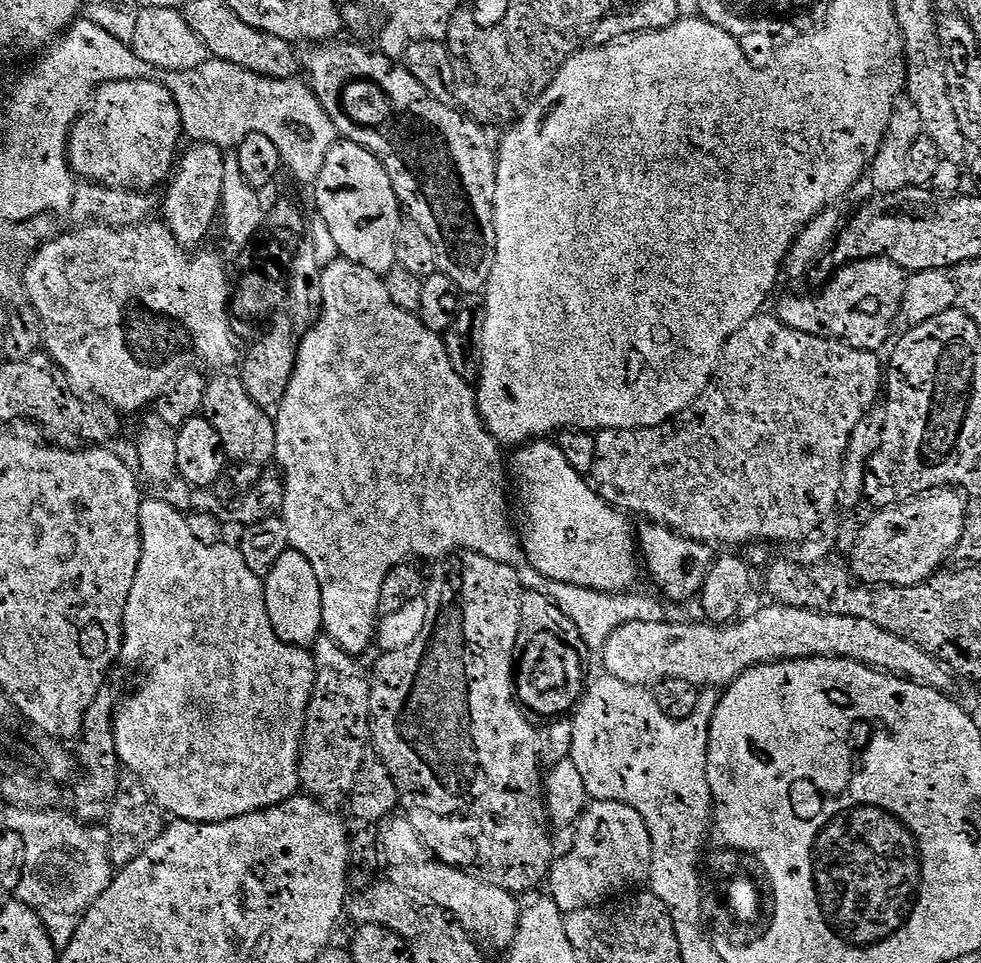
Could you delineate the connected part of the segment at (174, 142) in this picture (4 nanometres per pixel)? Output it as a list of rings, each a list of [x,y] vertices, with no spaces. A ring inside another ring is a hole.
[[[159,79],[110,82],[96,89],[89,105],[72,125],[67,138],[68,163],[81,181],[121,190],[149,190],[173,175],[178,160],[176,147],[182,141],[180,108],[170,89]]]

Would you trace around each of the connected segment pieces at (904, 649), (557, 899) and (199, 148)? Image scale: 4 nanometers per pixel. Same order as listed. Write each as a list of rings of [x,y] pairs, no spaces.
[[[775,602],[769,608],[760,608],[753,616],[745,615],[731,624],[717,626],[707,622],[700,624],[672,624],[662,622],[630,622],[614,629],[609,634],[607,643],[602,649],[604,656],[603,671],[609,676],[618,678],[627,684],[645,686],[659,685],[661,680],[685,680],[694,686],[717,685],[727,686],[738,679],[747,668],[758,664],[775,664],[781,660],[806,660],[809,656],[834,656],[837,660],[857,660],[881,672],[907,678],[917,684],[926,684],[929,688],[948,690],[954,676],[943,664],[934,662],[914,642],[898,634],[890,634],[869,620],[853,616],[831,616],[821,612],[811,612],[805,608],[782,606]]]
[[[597,800],[584,809],[575,830],[572,849],[560,856],[562,863],[556,867],[553,881],[548,885],[552,900],[566,914],[619,897],[629,891],[627,888],[631,884],[640,879],[643,881],[649,875],[652,860],[650,830],[638,809],[618,801]]]
[[[199,143],[191,148],[185,157],[181,157],[176,173],[171,179],[172,191],[168,194],[166,218],[175,240],[196,248],[207,236],[214,220],[217,221],[221,209],[224,162],[223,151],[211,144]]]

